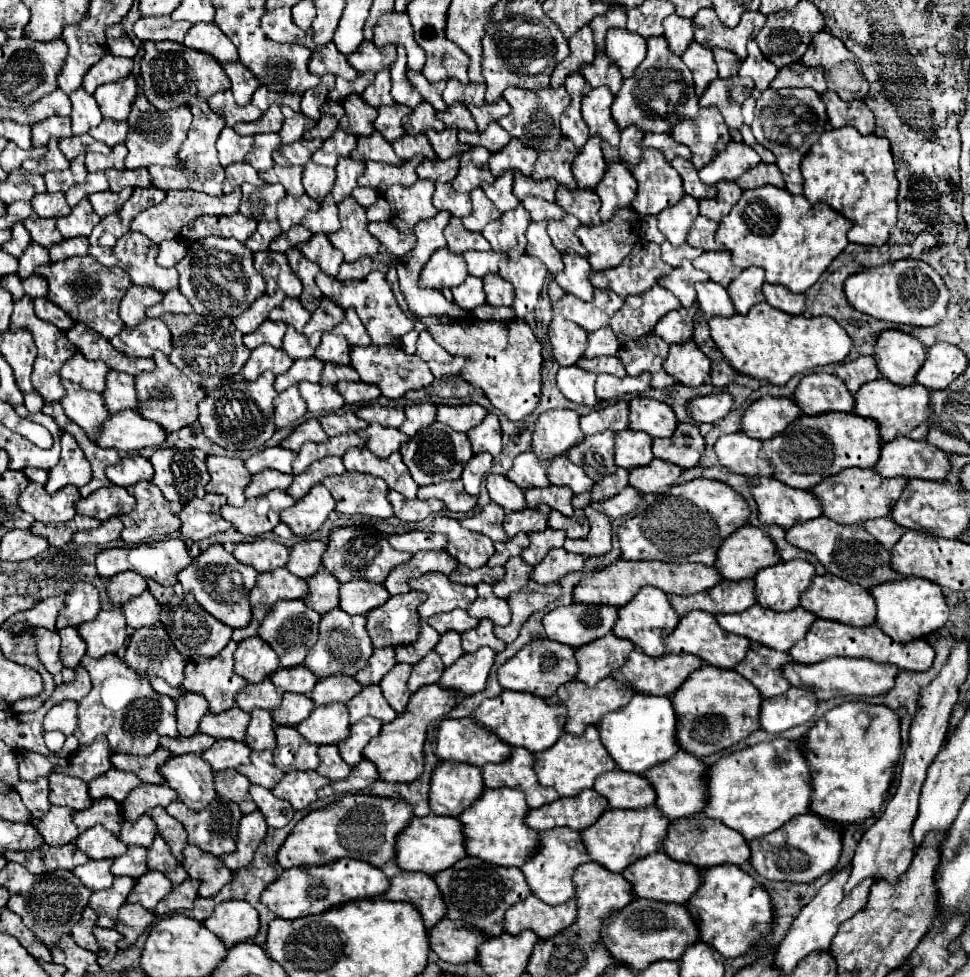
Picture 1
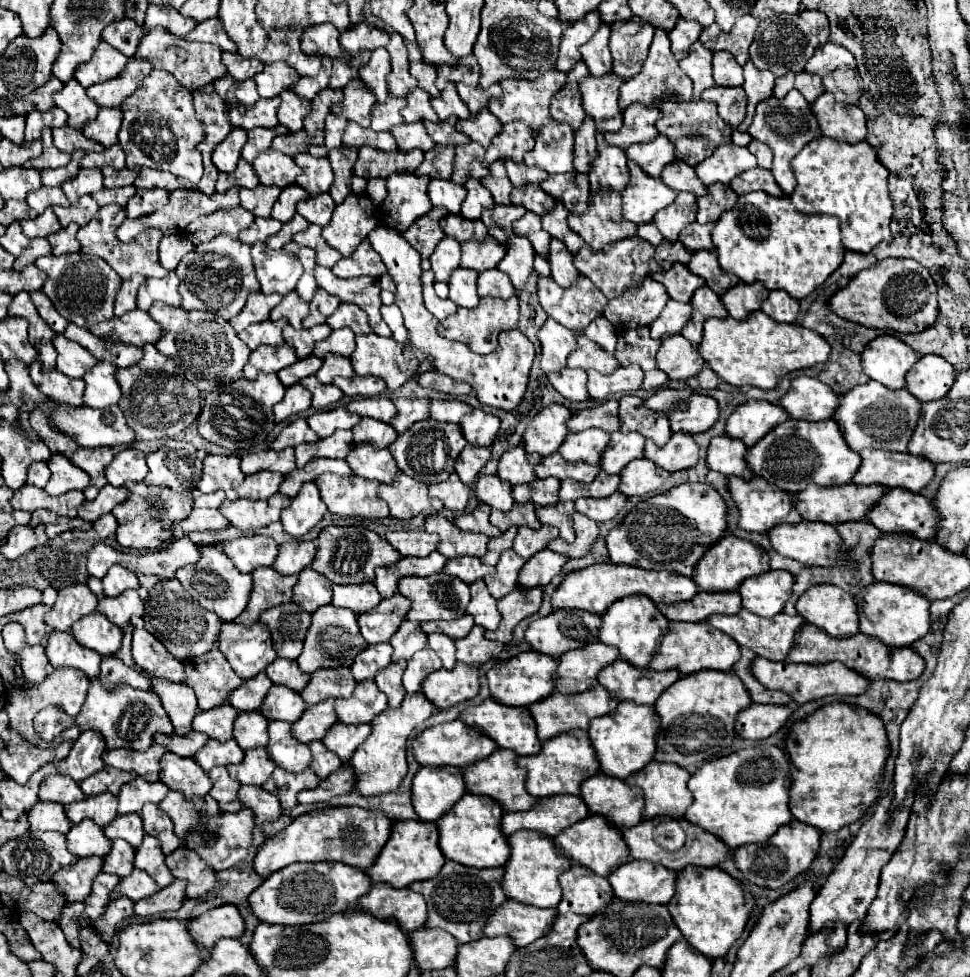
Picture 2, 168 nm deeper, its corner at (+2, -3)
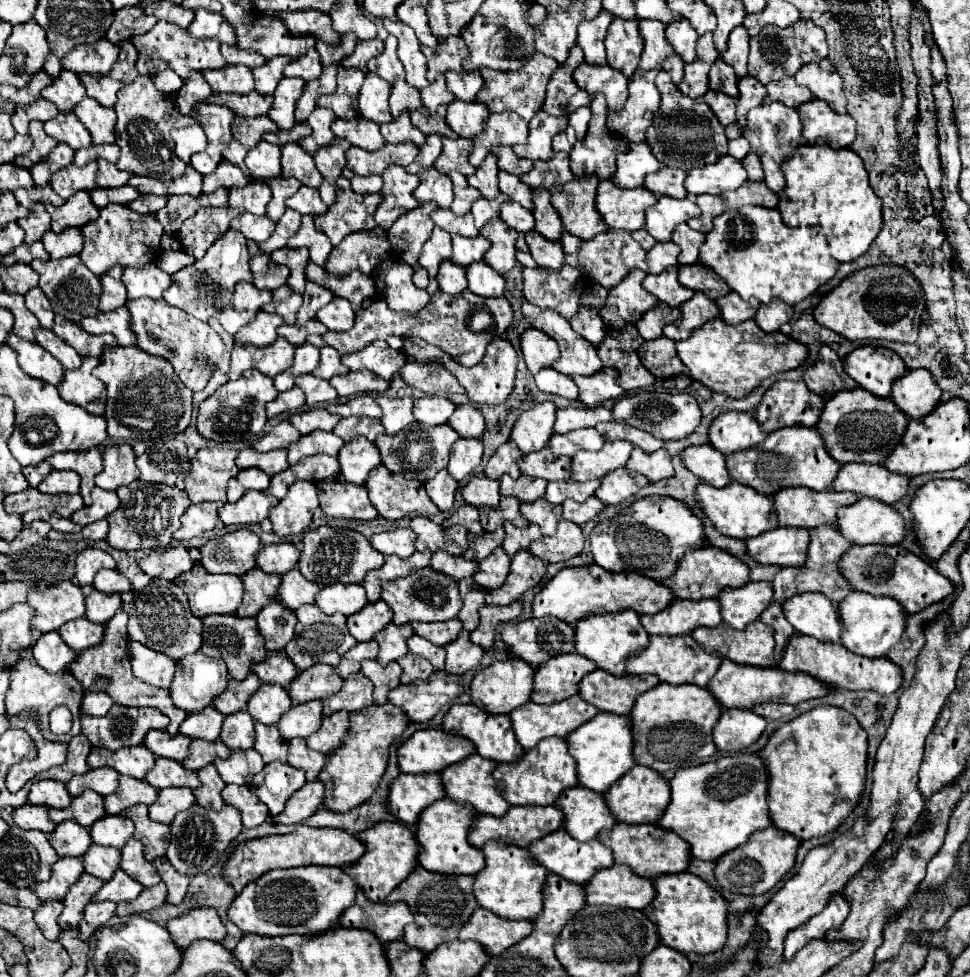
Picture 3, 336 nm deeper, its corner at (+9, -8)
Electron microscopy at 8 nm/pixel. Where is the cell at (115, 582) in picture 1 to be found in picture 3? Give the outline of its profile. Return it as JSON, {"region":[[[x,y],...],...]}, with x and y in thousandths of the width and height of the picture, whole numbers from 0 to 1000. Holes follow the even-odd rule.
{"region":[[[102,583],[96,600],[108,608],[131,608],[135,604],[135,596],[123,583]]]}

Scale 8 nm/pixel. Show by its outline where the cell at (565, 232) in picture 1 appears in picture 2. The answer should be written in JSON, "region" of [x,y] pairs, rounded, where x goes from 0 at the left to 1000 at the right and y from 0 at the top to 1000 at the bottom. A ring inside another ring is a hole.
{"region":[[[573,208],[573,214],[567,216],[567,220],[559,222],[559,232],[561,236],[565,236],[571,245],[579,247],[588,259],[596,259],[600,255],[600,245],[596,245],[596,241],[592,241],[592,236],[588,236],[586,232],[586,216],[579,212],[579,208]]]}

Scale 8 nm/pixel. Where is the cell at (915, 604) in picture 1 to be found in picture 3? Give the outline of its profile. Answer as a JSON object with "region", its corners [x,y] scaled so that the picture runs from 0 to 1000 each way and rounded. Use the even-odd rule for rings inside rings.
{"region":[[[875,606],[865,616],[865,631],[869,637],[867,647],[867,659],[894,673],[908,673],[914,669],[919,661],[923,661],[929,655],[929,649],[933,647],[933,631],[927,626],[927,618],[914,610],[898,610],[894,606]]]}

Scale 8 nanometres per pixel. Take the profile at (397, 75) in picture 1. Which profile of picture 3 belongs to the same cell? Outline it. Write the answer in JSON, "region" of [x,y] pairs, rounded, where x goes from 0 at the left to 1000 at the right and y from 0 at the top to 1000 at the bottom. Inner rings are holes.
{"region":[[[399,37],[397,41],[397,51],[395,55],[382,59],[378,63],[378,72],[391,76],[395,82],[399,80],[399,84],[407,84],[411,80],[415,80],[415,66],[409,59],[409,41],[407,37]]]}

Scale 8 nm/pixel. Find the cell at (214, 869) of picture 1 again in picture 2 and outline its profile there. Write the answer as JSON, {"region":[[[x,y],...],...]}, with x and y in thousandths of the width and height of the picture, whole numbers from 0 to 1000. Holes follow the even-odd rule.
{"region":[[[184,867],[171,877],[171,885],[181,900],[194,902],[192,918],[208,918],[223,906],[223,892],[210,883],[202,871],[194,867]]]}

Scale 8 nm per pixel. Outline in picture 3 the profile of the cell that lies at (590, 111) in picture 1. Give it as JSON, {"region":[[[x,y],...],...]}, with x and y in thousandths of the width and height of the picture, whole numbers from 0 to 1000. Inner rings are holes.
{"region":[[[599,63],[593,70],[591,80],[607,96],[622,94],[626,100],[628,113],[638,115],[642,111],[642,106],[646,102],[646,84],[648,84],[646,78],[642,78],[642,74],[628,70],[628,66],[611,68],[611,66]]]}

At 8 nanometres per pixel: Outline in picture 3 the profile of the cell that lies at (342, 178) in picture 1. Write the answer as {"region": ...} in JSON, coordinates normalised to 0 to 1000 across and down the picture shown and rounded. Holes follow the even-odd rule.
{"region":[[[343,141],[341,147],[329,151],[325,158],[325,168],[333,180],[333,188],[329,190],[329,199],[337,211],[341,207],[345,207],[345,186],[356,172],[356,154],[360,149],[362,147],[358,143]]]}

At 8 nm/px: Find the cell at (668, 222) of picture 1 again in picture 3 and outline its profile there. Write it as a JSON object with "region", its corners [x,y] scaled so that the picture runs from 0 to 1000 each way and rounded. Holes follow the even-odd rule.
{"region":[[[679,201],[673,211],[667,211],[667,237],[677,248],[690,248],[692,237],[698,229],[708,227],[710,223],[721,221],[721,211],[714,203],[704,205],[692,205],[690,201]]]}

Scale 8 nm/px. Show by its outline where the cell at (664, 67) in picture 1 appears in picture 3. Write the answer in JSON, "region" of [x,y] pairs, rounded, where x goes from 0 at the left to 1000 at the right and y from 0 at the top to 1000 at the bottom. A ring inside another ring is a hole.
{"region":[[[659,20],[659,35],[663,37],[665,51],[655,76],[663,76],[675,68],[681,68],[692,76],[696,86],[700,86],[704,82],[704,63],[700,55],[696,55],[694,47],[690,45],[686,37],[686,29],[688,25],[679,20]]]}

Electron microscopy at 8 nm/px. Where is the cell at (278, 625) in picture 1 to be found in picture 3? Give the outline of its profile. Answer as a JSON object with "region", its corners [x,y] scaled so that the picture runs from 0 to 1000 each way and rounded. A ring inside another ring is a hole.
{"region":[[[279,616],[265,628],[265,641],[277,667],[290,667],[304,649],[304,628],[288,616]]]}

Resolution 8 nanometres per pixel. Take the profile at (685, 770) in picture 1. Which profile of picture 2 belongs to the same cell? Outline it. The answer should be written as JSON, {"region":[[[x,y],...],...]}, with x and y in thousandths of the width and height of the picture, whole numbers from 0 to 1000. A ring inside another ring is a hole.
{"region":[[[670,781],[662,789],[649,793],[645,801],[656,803],[664,810],[664,836],[705,836],[707,828],[713,824],[713,814],[709,808],[711,791],[695,781]]]}

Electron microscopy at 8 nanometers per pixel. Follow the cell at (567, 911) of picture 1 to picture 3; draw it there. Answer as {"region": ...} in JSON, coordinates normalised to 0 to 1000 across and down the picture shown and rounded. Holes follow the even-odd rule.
{"region":[[[492,929],[481,946],[473,952],[473,962],[490,962],[504,979],[512,979],[527,966],[539,962],[539,958],[543,958],[545,954],[545,942],[514,942],[510,936]]]}

